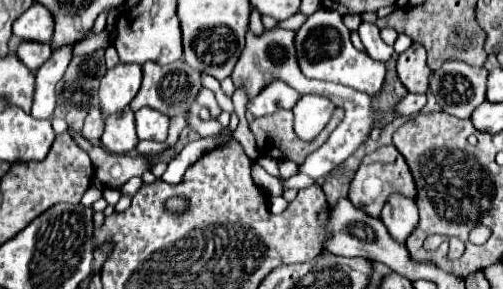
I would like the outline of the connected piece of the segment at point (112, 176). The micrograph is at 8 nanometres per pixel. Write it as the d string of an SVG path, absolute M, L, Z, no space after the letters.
M71 127L67 133L84 149L92 163L94 163L94 175L98 181L102 181L106 187L118 189L132 177L142 177L146 171L150 171L150 159L148 157L130 157L130 155L110 155L98 145L89 145L80 133Z

